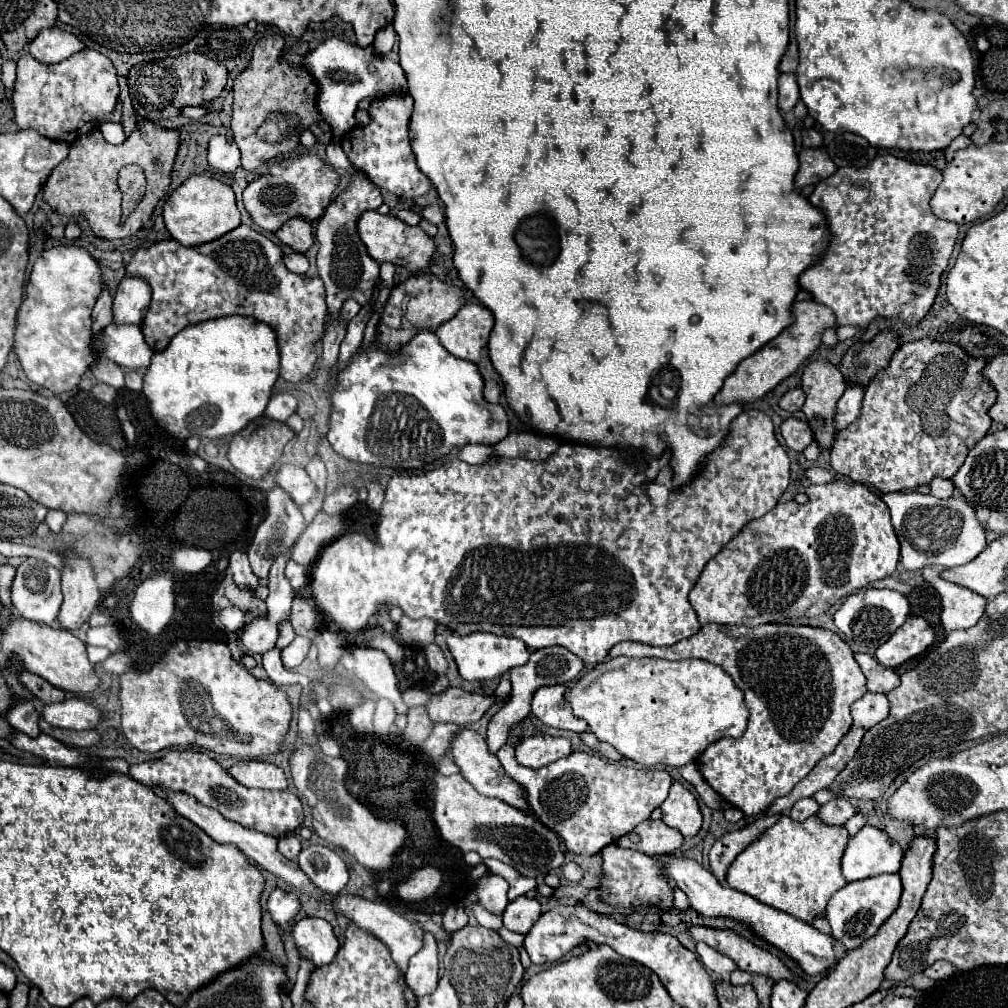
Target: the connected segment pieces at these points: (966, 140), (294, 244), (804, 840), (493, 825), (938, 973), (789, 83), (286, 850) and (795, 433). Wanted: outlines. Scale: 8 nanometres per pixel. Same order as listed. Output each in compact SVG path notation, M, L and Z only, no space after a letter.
M959 135L951 141L951 145L945 149L945 157L947 157L947 161L951 161L953 159L953 153L957 151L957 149L964 149L972 144L970 137L965 135Z
M289 219L283 229L275 233L283 245L289 245L297 253L305 253L313 243L313 227L309 223L303 223L301 219Z
M783 815L779 823L769 827L751 847L735 857L727 869L725 881L729 887L769 907L811 923L817 917L825 917L829 897L847 883L841 875L841 857L847 839L849 833L845 827L819 823L815 815L803 823L795 823Z
M437 773L435 785L437 803L433 807L433 819L443 841L447 841L449 845L457 847L459 851L477 851L481 857L499 859L519 873L531 877L547 875L551 873L551 865L555 871L565 863L563 841L559 839L559 835L537 819L533 821L529 813L519 811L499 799L479 795L461 773L449 777Z
M935 961L931 967L927 967L923 971L923 975L929 977L929 979L933 979L933 981L941 981L941 979L947 979L949 975L953 975L953 971L955 971L955 967L951 963L947 963L947 961Z
M781 73L779 75L779 109L791 111L795 103L799 101L799 87L793 73Z
M287 835L279 839L279 851L287 857L287 859L297 859L297 853L301 851L301 841L295 835Z
M795 417L783 421L781 435L783 435L787 447L793 449L793 451L803 451L807 445L813 443L813 433L807 427L807 423L805 421L799 421Z

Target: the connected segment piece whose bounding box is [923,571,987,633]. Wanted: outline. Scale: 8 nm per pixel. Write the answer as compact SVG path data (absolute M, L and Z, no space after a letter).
M923 571L925 581L933 585L937 593L941 595L941 603L943 603L941 623L945 631L949 633L953 629L973 627L985 613L985 605L987 605L985 597L973 593L971 589L947 583L939 579L939 575L941 571Z

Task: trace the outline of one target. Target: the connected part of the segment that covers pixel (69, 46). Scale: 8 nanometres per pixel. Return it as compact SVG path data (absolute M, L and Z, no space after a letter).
M59 27L43 29L37 35L37 39L33 39L29 45L31 57L37 59L39 63L45 63L45 65L59 63L81 49L85 49L85 45L73 33L63 31Z

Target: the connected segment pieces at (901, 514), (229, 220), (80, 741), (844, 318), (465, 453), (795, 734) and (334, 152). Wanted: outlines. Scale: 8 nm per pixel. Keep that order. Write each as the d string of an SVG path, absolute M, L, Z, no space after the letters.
M901 491L885 493L881 499L889 505L893 527L901 543L901 563L905 569L923 569L927 565L957 567L975 559L985 549L985 529L975 517L975 509L963 497L935 499L929 493Z
M191 175L177 191L173 191L165 201L163 219L171 237L185 247L197 247L215 241L241 225L233 189L209 175Z
M39 719L39 727L43 733L51 735L53 739L69 745L69 747L79 747L79 749L87 749L91 745L97 745L101 741L99 733L95 731L67 731L67 729L59 729L59 727L51 727L47 721Z
M883 153L865 167L841 167L835 171L835 175L815 185L809 201L825 211L833 237L821 263L809 267L799 277L799 285L801 289L809 291L815 301L833 309L839 327L855 325L865 329L875 317L889 321L901 319L907 325L917 325L927 315L937 295L941 273L949 263L959 235L957 223L937 219L929 207L939 183L941 173L935 167L917 165L897 159L891 153Z
M465 445L463 449L459 449L457 457L465 463L473 463L473 465L481 465L491 457L493 449L485 447L485 445Z
M705 625L701 627L693 637L689 639L683 639L671 647L647 647L647 645L641 645L641 643L619 643L619 647L615 647L615 651L611 651L609 657L619 657L619 655L627 655L627 657L659 657L659 659L669 659L669 661L681 661L681 659L707 659L715 665L721 665L735 681L735 685L745 693L745 703L749 707L749 727L745 731L743 737L739 739L731 739L731 737L725 737L721 741L715 741L713 745L707 747L707 751L699 757L701 763L697 763L701 775L707 779L707 783L713 787L713 791L717 791L727 803L731 803L733 807L737 807L745 817L755 817L755 815L761 815L769 809L769 805L777 799L777 797L783 797L787 795L803 777L809 775L809 771L817 765L817 761L821 761L823 757L827 757L837 745L839 741L843 739L843 735L851 729L851 713L849 713L849 707L851 703L855 703L857 699L861 699L865 693L867 693L867 687L865 687L865 675L861 673L859 669L859 663L855 661L853 657L853 649L837 635L837 633L831 633L827 629L819 629L819 627L803 627L803 625L759 625L759 627L737 627L737 625Z
M329 143L327 147L327 163L339 171L347 171L347 169L355 169L351 167L351 163L347 163L347 157L343 155L343 149L339 147L339 143Z

